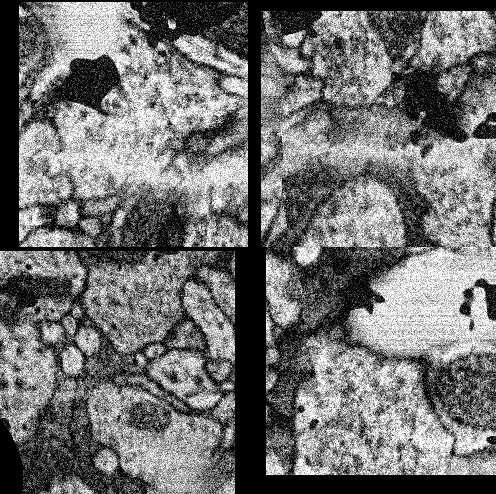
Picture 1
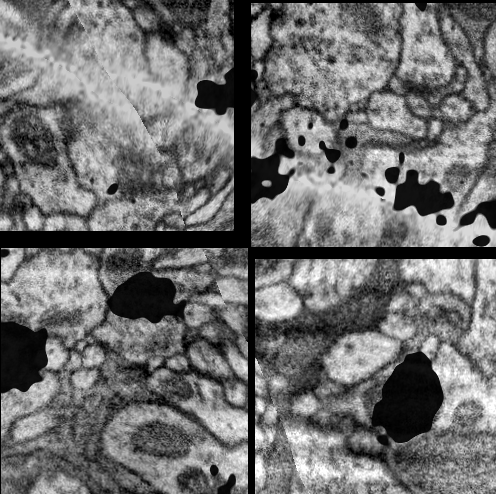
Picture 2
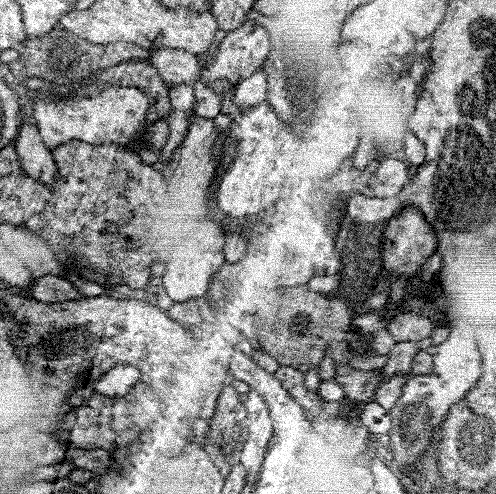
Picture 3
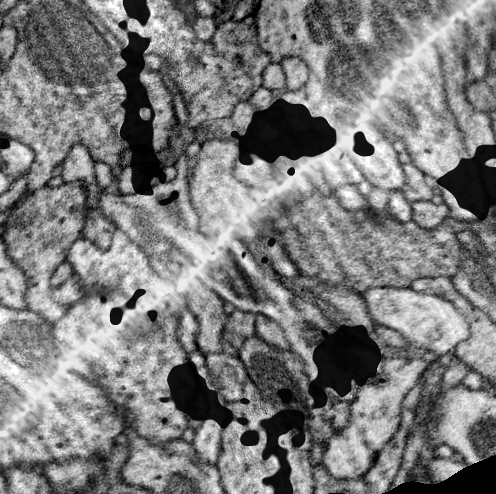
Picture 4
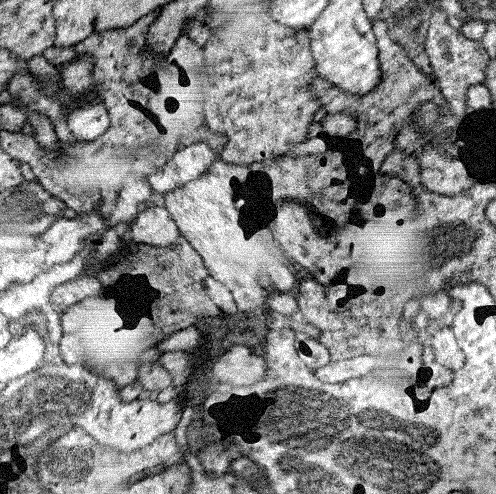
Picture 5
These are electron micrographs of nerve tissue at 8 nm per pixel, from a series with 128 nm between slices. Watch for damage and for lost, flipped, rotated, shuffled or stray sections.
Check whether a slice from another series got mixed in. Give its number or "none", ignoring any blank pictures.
none

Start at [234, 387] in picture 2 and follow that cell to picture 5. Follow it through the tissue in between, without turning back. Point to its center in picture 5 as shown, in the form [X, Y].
[133, 391]

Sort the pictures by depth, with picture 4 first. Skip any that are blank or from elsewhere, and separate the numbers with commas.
4, 5, 3, 2, 1

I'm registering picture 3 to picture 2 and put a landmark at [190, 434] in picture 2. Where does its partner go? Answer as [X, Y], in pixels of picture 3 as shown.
[460, 414]

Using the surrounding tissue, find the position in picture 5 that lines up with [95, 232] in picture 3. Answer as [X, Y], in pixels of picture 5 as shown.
[250, 66]

